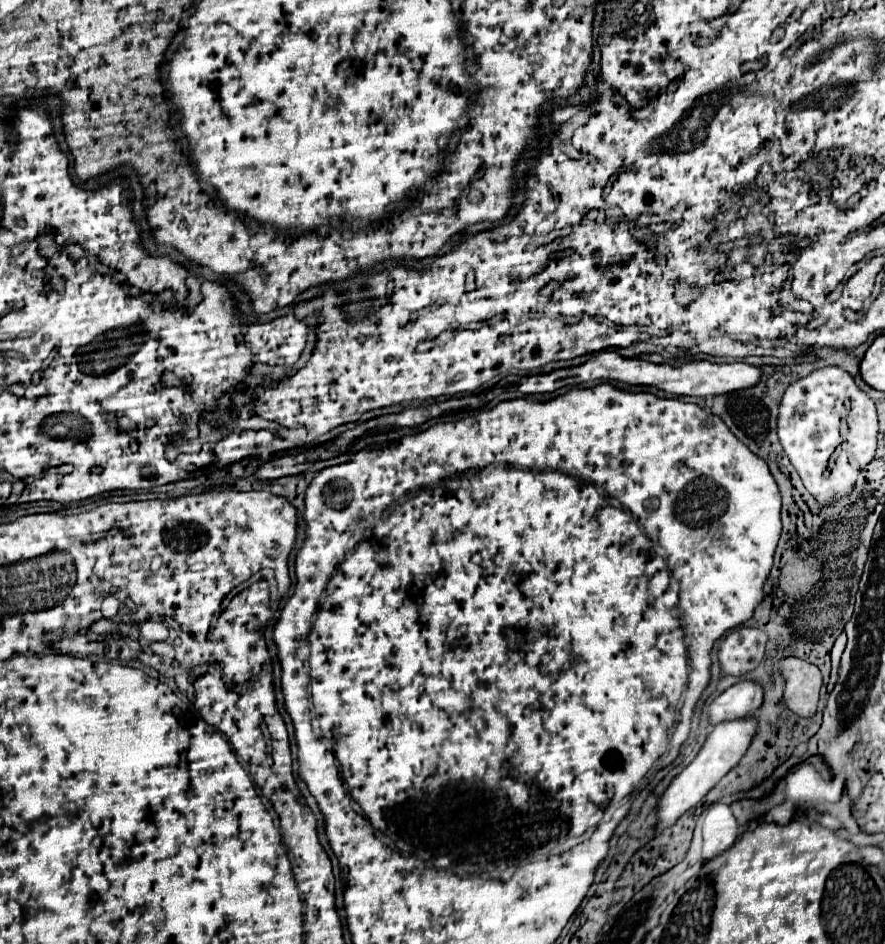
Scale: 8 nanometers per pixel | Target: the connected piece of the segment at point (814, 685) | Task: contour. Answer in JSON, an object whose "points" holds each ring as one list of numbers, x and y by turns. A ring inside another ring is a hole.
{"points":[[789,657,781,661,781,673,787,679,785,685,787,707,799,717,813,717,821,689,819,669,803,659]]}

